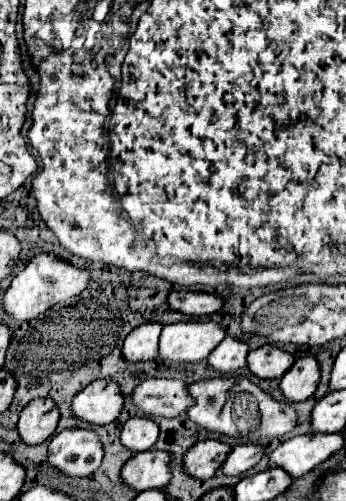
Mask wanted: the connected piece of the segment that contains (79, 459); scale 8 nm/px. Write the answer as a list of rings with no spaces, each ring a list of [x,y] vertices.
[[[64,429],[48,447],[48,463],[66,477],[90,477],[100,467],[102,443],[92,429]]]

